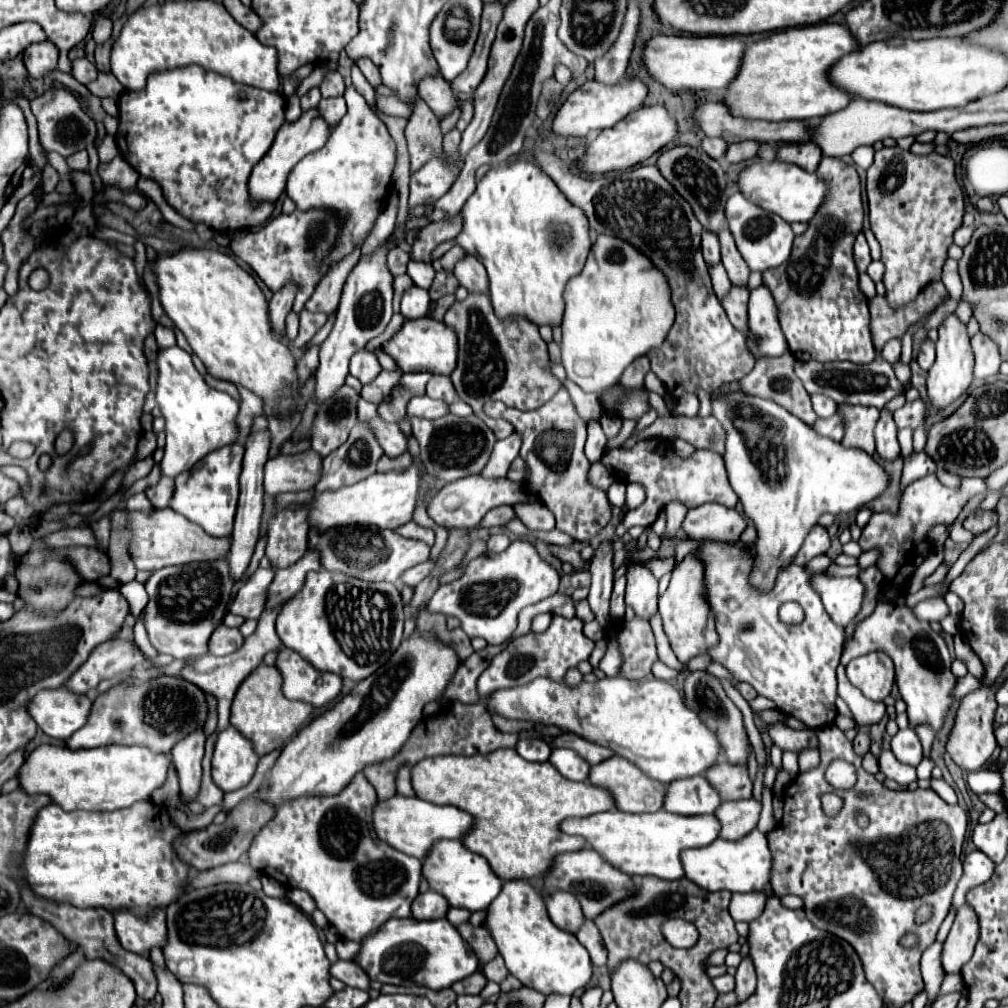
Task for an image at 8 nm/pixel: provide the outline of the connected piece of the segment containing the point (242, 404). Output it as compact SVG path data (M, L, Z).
M237 387L239 391L239 415L237 415L237 429L239 429L239 441L245 441L251 433L255 417L267 417L263 399L255 393L251 393L245 387Z

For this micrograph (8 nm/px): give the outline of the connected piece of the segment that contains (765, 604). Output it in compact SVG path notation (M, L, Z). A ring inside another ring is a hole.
M691 537L685 539L671 539L675 547L675 563L683 561L683 557L695 553L699 561L703 563L703 589L707 603L715 615L715 629L719 635L717 645L709 647L709 655L713 661L721 663L735 681L745 681L755 687L755 691L771 701L775 701L777 709L785 715L791 715L799 721L803 721L809 729L819 729L823 725L829 725L837 717L835 709L835 697L837 697L837 679L835 679L835 669L841 659L843 643L845 643L845 629L835 625L827 611L823 609L819 593L813 589L813 577L807 567L803 565L787 565L779 571L773 589L771 591L759 591L749 583L749 577L753 573L755 565L755 549L737 541L737 543L727 543L727 541L695 541ZM785 601L797 601L803 611L805 611L805 621L799 625L785 625L777 619L777 609Z

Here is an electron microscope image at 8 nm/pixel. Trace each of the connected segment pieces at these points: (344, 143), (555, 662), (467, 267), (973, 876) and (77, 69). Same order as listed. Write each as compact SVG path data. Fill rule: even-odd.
M355 85L347 87L343 97L347 101L347 115L331 131L325 147L303 157L287 177L287 195L293 199L297 209L333 207L343 215L343 237L331 251L325 267L351 253L355 245L363 245L379 211L386 205L389 192L391 194L395 167L395 141L391 139L385 123L369 111L369 105Z
M555 615L549 629L543 633L527 633L523 637L517 637L509 641L509 645L497 653L491 661L491 665L481 673L477 681L477 691L481 701L487 701L491 693L499 689L509 689L509 687L521 687L531 683L537 677L549 677L553 681L563 681L565 673L571 667L577 667L581 661L589 659L593 651L593 641L583 635L583 621L579 625L579 619L565 619Z
M465 255L455 263L453 275L457 281L467 287L471 293L489 293L489 283L487 283L487 273L481 265L481 261L473 255Z
M979 849L971 851L969 855L965 855L963 877L961 877L959 885L957 885L957 891L955 891L953 903L951 903L955 911L959 911L959 907L965 903L967 889L985 883L993 875L993 867L995 867L995 863L991 863L991 859L985 853L981 853Z
M85 57L83 59L75 59L73 61L73 77L79 83L87 85L87 83L91 83L91 81L97 79L97 67L91 61L87 61Z

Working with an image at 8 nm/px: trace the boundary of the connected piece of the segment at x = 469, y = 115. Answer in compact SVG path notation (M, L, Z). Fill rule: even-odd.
M463 101L463 103L461 103L461 117L459 117L459 121L457 121L457 129L463 133L465 127L471 123L471 119L473 119L473 103Z

